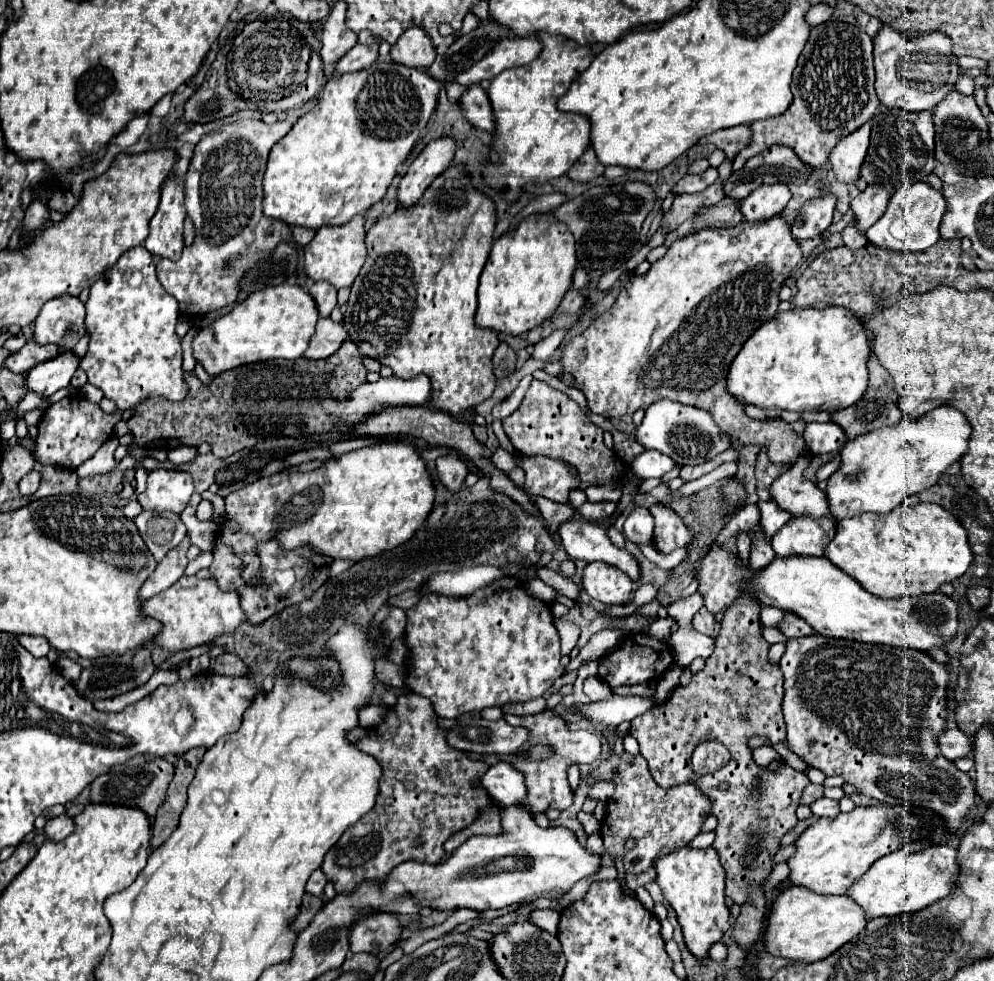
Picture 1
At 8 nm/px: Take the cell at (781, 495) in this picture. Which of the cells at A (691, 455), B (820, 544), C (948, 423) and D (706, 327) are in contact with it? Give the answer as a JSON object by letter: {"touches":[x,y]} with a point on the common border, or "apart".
{"A":"apart","B":{"touches":[812,518]},"C":{"touches":[829,505]},"D":{"touches":[799,457]}}

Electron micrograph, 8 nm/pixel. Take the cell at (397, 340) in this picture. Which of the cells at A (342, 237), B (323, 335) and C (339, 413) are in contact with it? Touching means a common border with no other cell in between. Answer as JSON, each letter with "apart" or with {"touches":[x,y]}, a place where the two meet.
{"A":{"touches":[365,259]},"B":{"touches":[346,329]},"C":{"touches":[417,375]}}

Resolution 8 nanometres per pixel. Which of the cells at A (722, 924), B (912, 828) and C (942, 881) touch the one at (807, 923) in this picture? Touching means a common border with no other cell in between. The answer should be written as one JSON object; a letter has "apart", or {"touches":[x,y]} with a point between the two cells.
{"A":"apart","B":{"touches":[816,892]},"C":{"touches":[859,905]}}

